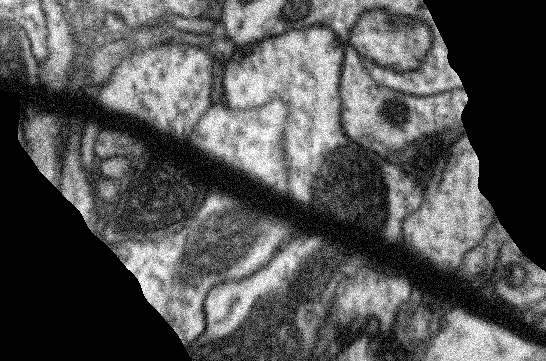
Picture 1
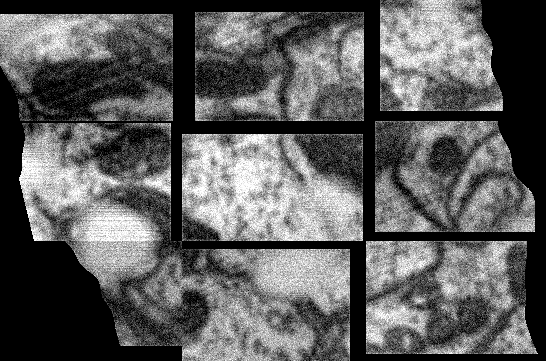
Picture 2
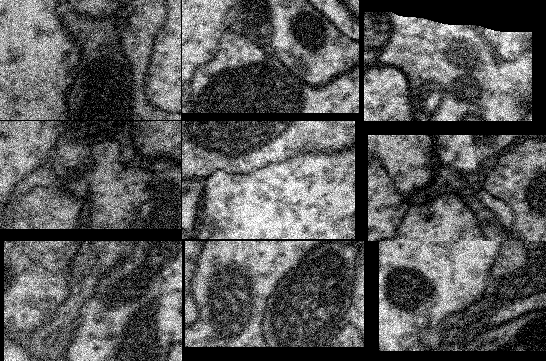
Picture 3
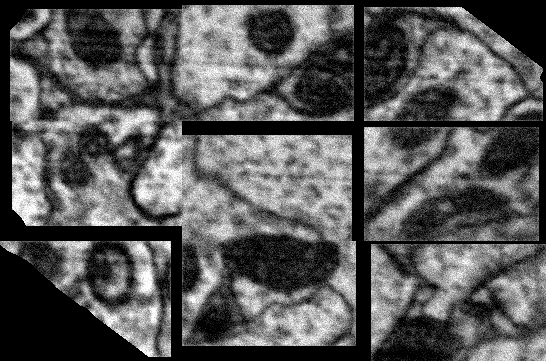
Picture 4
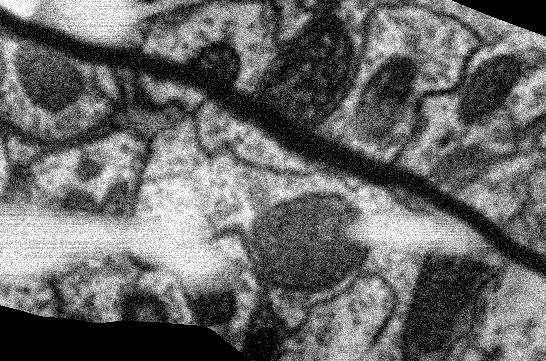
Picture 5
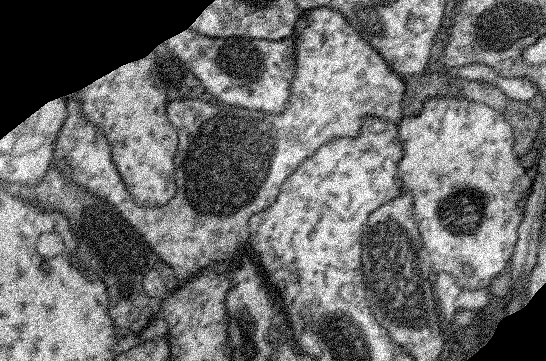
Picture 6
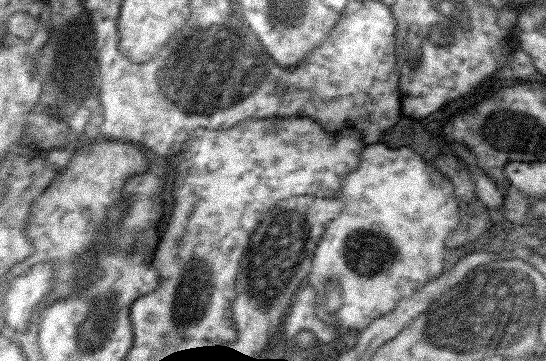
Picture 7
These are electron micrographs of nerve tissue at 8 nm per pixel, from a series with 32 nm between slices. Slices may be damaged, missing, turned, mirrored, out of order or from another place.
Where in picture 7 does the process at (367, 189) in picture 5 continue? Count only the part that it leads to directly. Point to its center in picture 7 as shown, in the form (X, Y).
(214, 73)

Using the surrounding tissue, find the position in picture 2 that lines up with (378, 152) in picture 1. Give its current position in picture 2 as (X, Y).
(411, 136)

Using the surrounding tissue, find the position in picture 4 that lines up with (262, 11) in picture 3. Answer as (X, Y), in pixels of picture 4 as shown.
(208, 313)

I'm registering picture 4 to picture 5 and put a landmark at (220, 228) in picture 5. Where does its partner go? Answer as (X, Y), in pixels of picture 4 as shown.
(198, 235)

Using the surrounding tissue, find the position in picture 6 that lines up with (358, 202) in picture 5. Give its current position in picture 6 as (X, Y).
(235, 217)

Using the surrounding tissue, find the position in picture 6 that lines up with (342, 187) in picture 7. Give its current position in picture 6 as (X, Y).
(403, 176)

